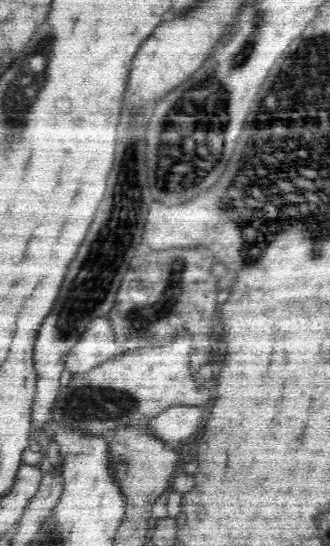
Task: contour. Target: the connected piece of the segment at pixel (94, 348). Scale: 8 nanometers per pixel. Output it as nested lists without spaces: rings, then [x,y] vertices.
[[[98,317],[86,327],[86,333],[70,349],[65,368],[71,375],[82,375],[100,363],[116,357],[120,347],[116,344],[113,325],[108,317]]]

